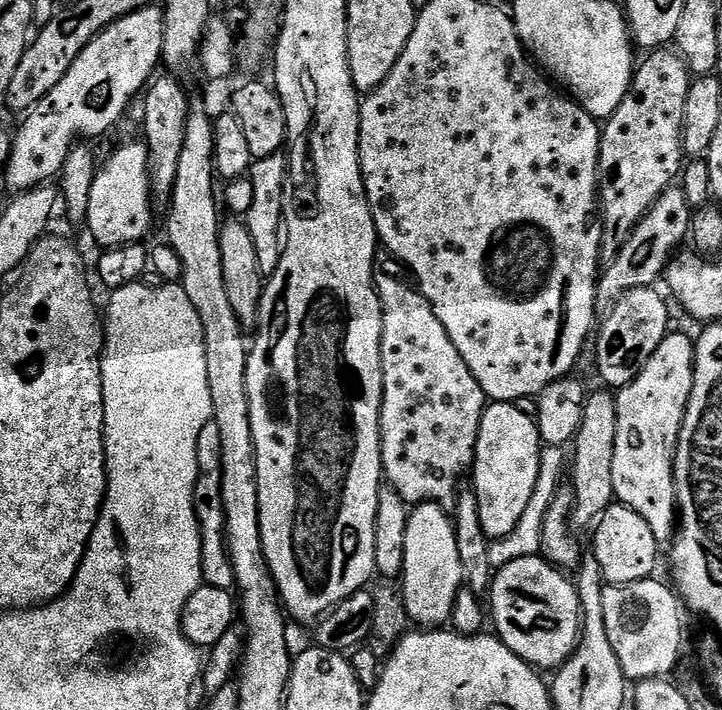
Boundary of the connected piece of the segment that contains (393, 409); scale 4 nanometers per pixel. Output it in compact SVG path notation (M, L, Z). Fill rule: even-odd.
M396 276L375 277L376 292L384 308L380 335L384 397L380 407L380 457L387 487L404 499L405 504L439 504L445 510L455 509L461 491L460 479L469 475L476 457L478 430L486 407L486 397L478 378L466 366L458 346L446 334L430 302L411 283L403 284Z

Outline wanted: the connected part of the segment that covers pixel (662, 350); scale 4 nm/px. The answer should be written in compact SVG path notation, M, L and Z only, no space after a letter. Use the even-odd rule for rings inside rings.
M676 330L669 331L664 340L654 350L650 362L642 366L638 378L615 393L618 410L618 438L614 438L614 497L625 504L634 514L642 514L642 519L650 530L654 530L657 542L673 539L678 524L678 505L676 502L676 479L674 478L674 458L686 406L690 402L690 390L694 386L694 362L696 346L693 337L683 336Z

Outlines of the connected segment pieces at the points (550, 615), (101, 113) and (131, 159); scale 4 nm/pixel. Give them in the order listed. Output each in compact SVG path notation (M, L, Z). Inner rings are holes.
M543 556L519 557L508 564L495 569L491 581L490 620L496 623L495 635L518 658L522 658L527 664L531 664L537 670L555 670L561 664L566 663L572 657L572 651L576 648L576 642L580 639L580 595L576 592L575 583L567 580L565 573L555 564L549 564Z
M153 6L150 8L139 8L134 10L130 14L126 14L122 18L118 18L113 22L109 28L103 28L99 34L91 40L82 50L82 54L78 54L78 58L74 58L74 66L70 66L70 70L66 70L66 78L62 78L62 82L58 82L58 86L54 86L54 90L50 90L50 94L46 94L46 98L42 98L35 104L34 107L23 117L24 120L20 124L20 129L14 132L14 137L12 139L12 153L8 159L8 168L4 173L2 173L2 180L5 180L13 189L13 193L19 194L22 192L27 192L30 188L38 188L47 185L49 182L54 181L61 175L64 168L64 163L67 160L67 156L70 154L71 150L81 138L92 138L88 136L104 136L120 119L124 116L124 111L128 108L128 103L132 99L139 97L141 93L147 89L150 81L157 75L158 69L156 67L161 67L162 57L164 55L164 10L163 7Z
M147 143L124 144L108 161L99 165L93 185L90 188L90 202L87 230L92 231L92 236L101 245L101 249L123 248L125 244L134 244L143 241L144 235L152 228L152 173L150 171L150 149Z

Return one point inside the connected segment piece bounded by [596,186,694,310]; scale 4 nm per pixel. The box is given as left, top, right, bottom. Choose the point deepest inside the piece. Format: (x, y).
(643, 258)

